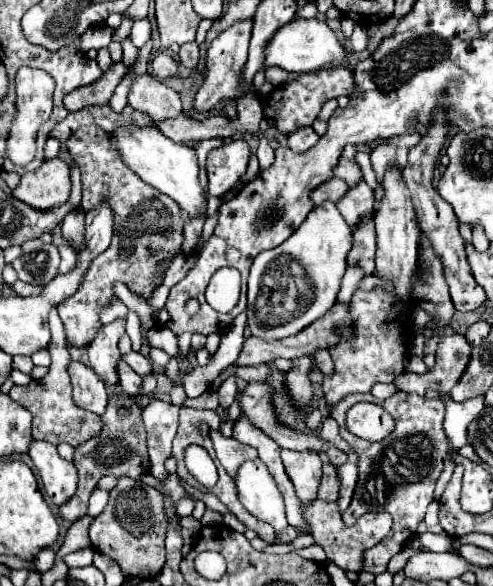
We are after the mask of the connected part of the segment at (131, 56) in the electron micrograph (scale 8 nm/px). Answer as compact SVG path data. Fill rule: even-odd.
M126 39L126 41L122 43L122 47L124 47L124 59L122 59L122 63L130 69L130 67L138 61L138 49L132 45L130 39Z

